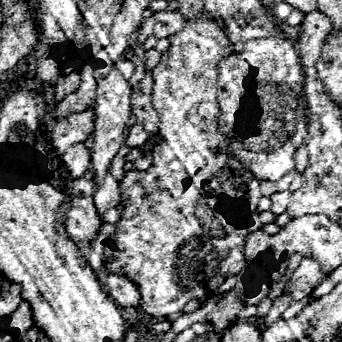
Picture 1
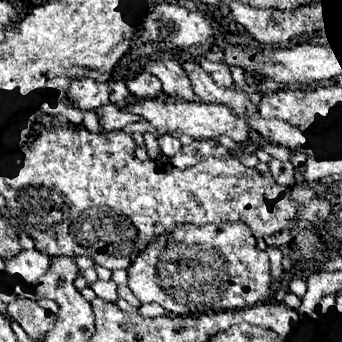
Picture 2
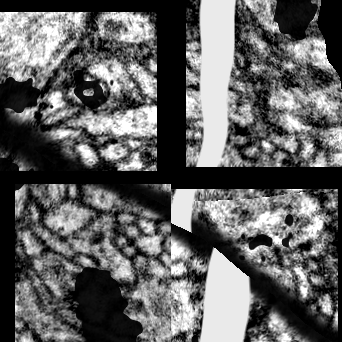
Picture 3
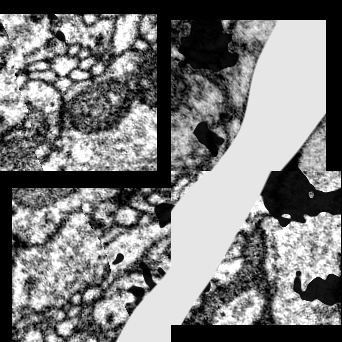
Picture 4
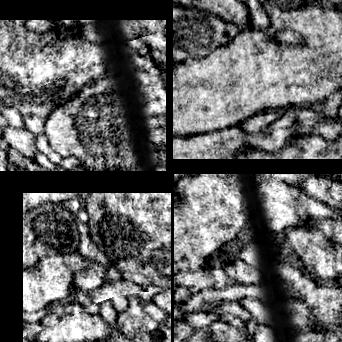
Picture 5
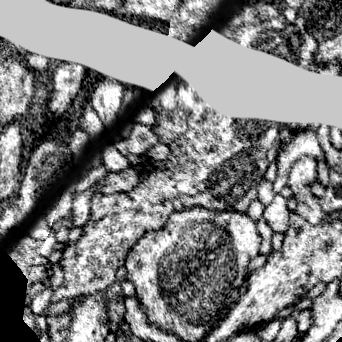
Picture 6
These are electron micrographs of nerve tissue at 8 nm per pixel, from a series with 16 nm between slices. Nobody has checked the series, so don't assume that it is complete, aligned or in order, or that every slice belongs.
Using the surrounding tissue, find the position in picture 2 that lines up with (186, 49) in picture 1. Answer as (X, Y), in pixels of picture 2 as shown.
(257, 193)

